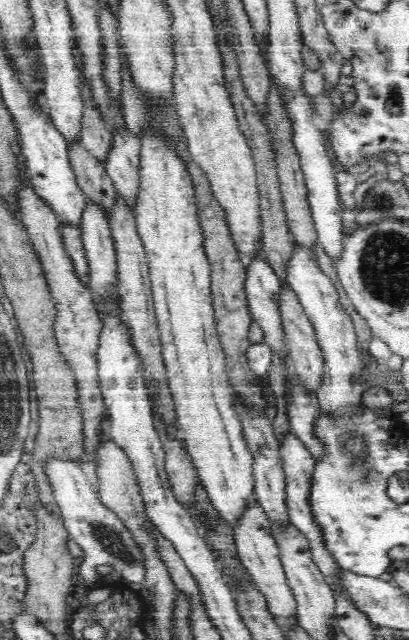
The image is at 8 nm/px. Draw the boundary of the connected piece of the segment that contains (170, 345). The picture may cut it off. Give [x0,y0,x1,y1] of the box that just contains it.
[135,138,253,523]

